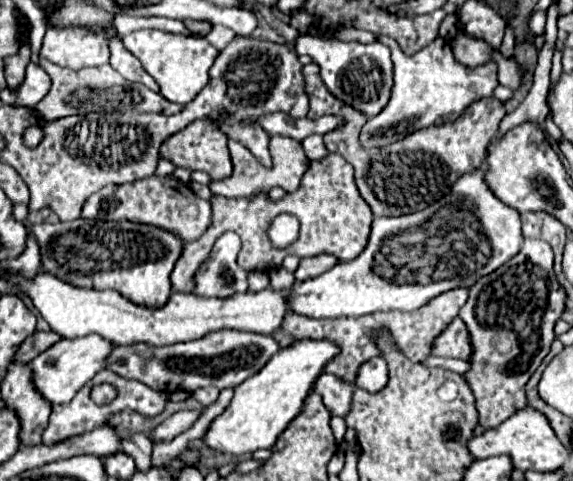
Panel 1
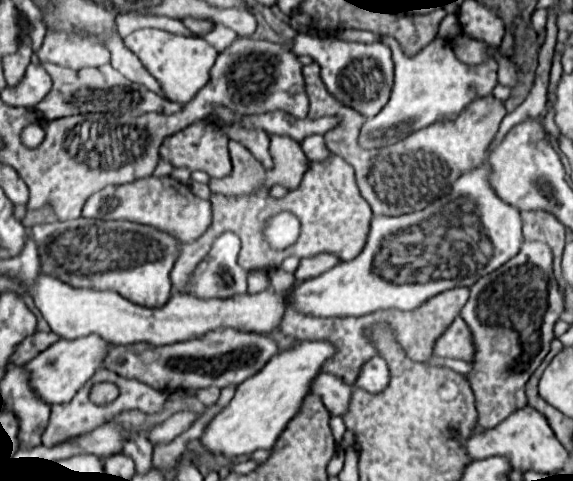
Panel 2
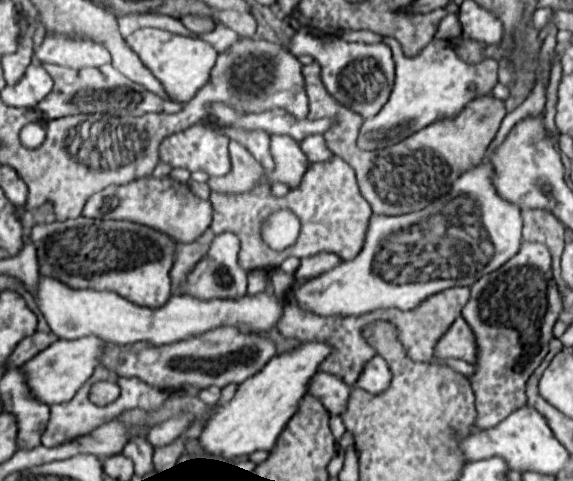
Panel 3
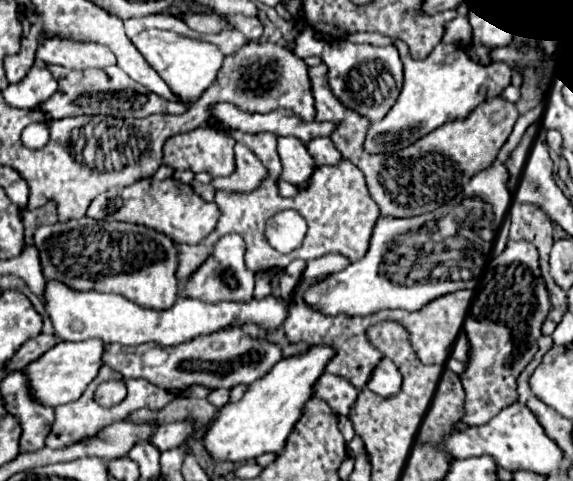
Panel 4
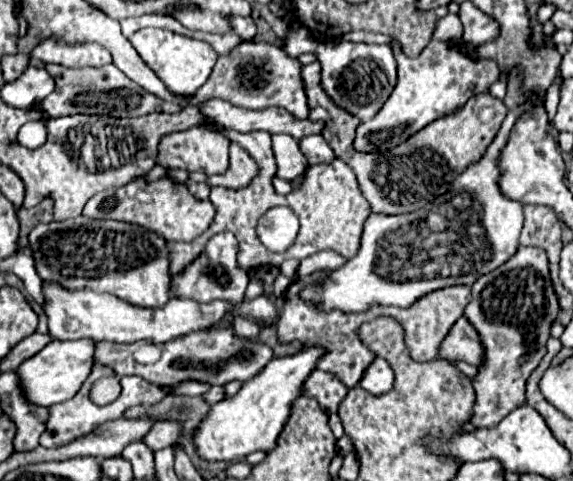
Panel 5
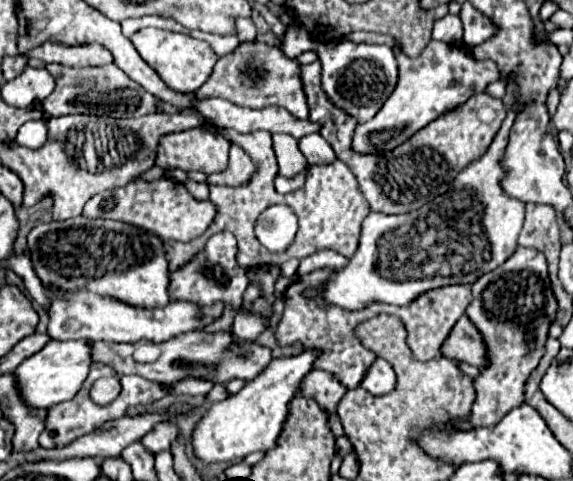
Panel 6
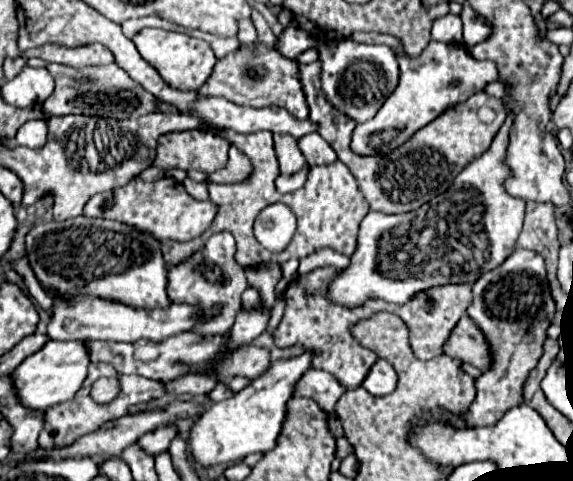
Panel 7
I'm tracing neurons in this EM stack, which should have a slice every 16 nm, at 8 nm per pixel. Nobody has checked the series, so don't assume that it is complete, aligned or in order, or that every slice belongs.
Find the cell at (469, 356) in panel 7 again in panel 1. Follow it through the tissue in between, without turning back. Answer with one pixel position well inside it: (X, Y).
(454, 343)

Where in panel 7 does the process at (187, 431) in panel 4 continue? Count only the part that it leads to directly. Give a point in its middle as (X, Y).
(159, 440)

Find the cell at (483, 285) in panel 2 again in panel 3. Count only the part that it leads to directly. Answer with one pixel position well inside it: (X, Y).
(513, 313)

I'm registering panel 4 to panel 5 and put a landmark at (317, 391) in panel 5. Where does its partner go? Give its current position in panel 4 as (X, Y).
(325, 393)

